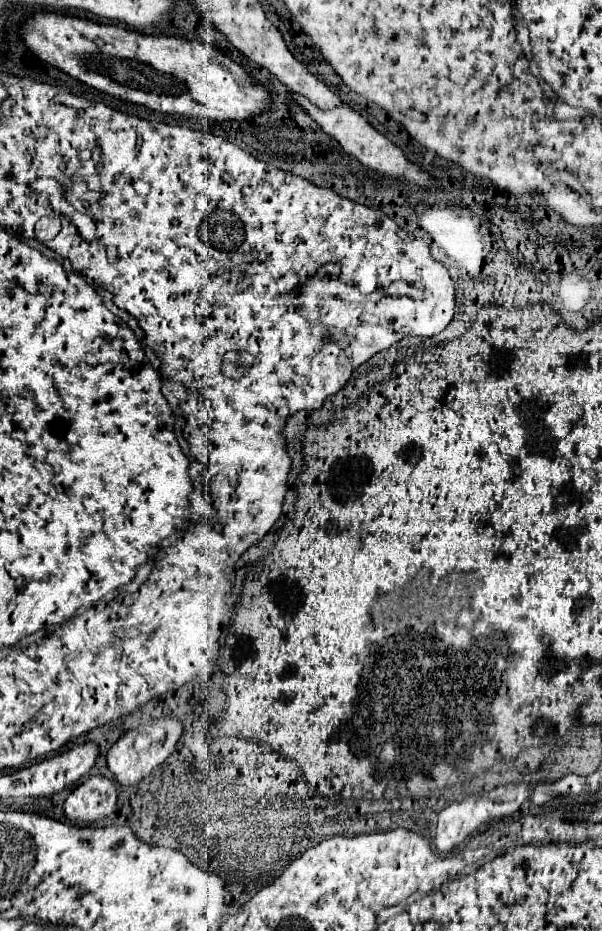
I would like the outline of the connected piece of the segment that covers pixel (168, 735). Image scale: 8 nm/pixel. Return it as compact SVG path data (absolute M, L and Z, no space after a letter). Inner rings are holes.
M165 717L165 719L155 719L149 723L143 723L131 731L127 731L109 751L107 751L107 765L109 771L113 773L115 781L119 783L119 787L137 787L155 767L159 767L177 747L177 741L181 737L183 725L173 719L173 717Z

